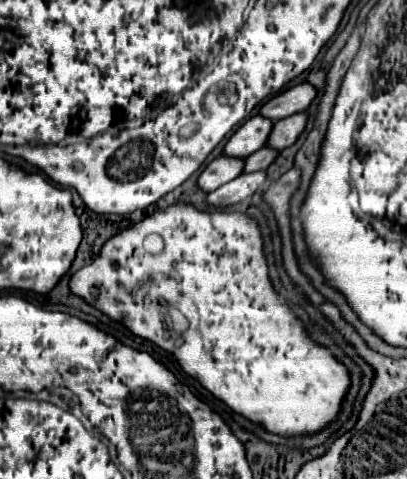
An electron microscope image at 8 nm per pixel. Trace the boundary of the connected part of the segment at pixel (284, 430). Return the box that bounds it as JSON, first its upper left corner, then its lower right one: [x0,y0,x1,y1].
[70,204,350,434]

